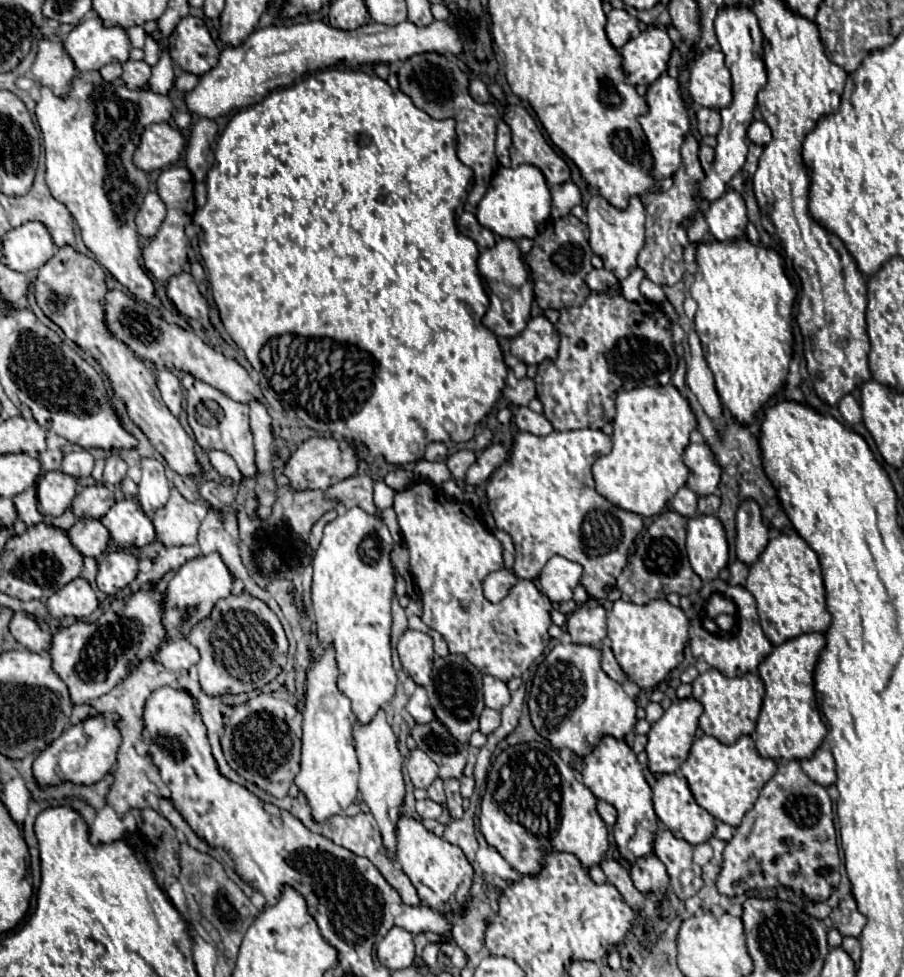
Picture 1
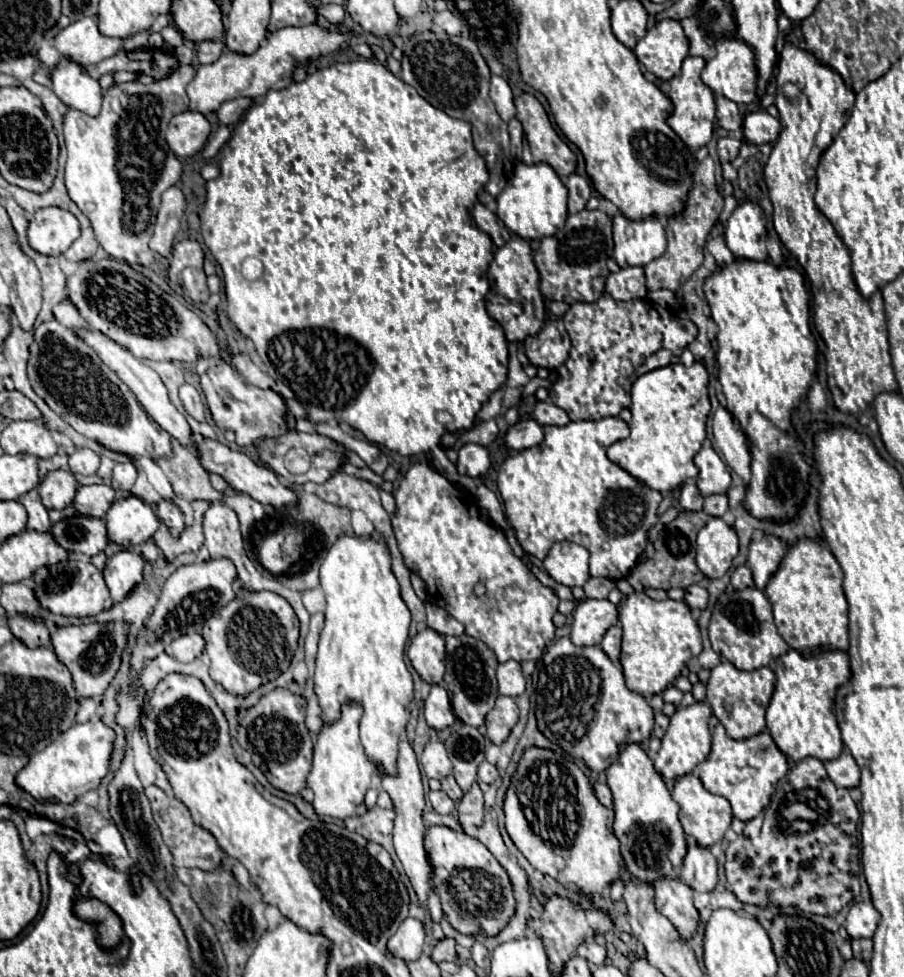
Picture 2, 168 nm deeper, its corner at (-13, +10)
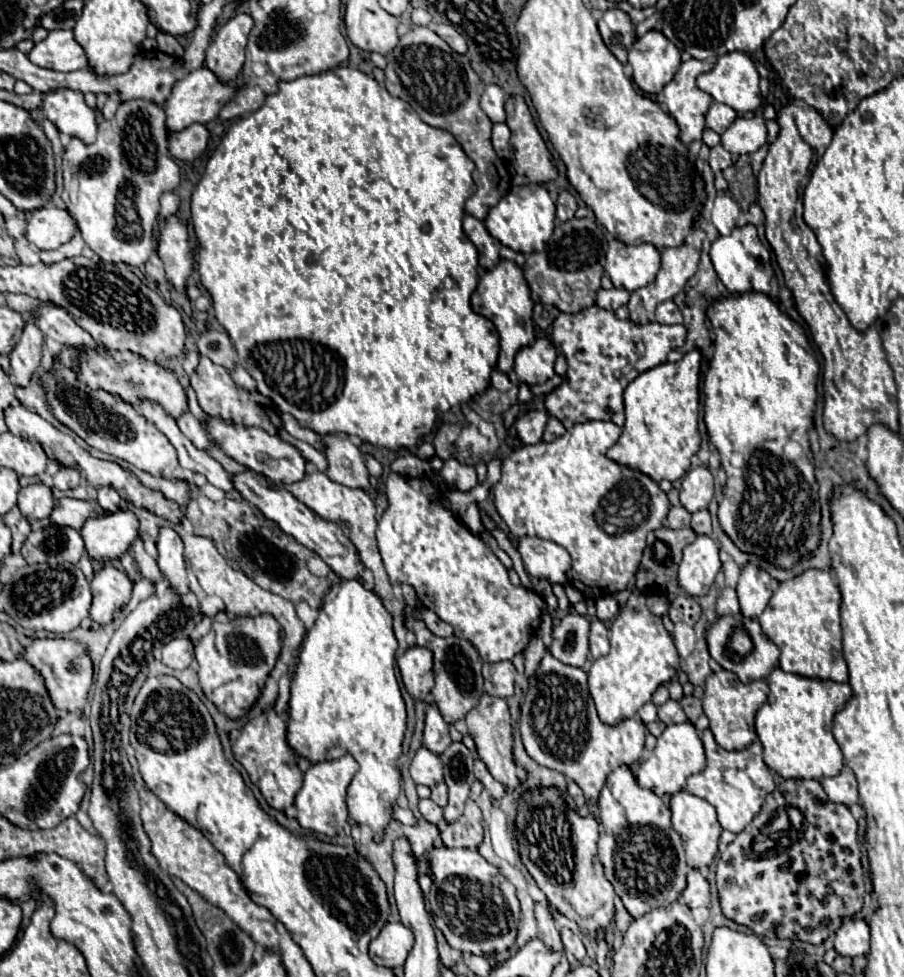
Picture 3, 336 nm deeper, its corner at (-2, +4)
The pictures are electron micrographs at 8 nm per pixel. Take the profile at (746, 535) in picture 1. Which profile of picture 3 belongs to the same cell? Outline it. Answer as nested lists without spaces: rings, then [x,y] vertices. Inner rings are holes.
[[[746,563],[742,567],[736,591],[740,599],[740,611],[744,615],[758,617],[760,611],[764,611],[768,599],[772,597],[772,581],[774,579],[754,563]]]

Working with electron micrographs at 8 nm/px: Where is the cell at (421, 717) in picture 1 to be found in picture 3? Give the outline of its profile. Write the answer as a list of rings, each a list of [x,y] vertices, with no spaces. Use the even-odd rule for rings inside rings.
[[[428,705],[424,725],[424,747],[428,747],[434,753],[442,753],[450,741],[452,739],[448,735],[448,723],[444,723],[436,705]]]

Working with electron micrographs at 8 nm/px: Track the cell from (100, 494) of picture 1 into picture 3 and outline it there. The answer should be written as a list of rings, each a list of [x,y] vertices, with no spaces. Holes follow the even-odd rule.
[[[64,497],[64,499],[58,499],[58,503],[52,511],[52,521],[56,525],[68,525],[68,527],[80,529],[92,511],[94,511],[94,505],[90,501]]]

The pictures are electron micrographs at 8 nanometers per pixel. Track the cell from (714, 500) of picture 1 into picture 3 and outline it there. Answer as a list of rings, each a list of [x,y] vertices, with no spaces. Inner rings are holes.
[[[700,509],[696,513],[692,513],[692,523],[690,527],[696,531],[696,533],[702,533],[702,535],[708,535],[712,531],[712,523],[710,523],[710,511],[708,509]]]

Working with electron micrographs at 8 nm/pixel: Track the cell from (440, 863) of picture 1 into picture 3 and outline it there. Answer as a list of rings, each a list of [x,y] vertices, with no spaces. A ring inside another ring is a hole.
[[[434,847],[428,851],[428,859],[430,877],[434,881],[434,891],[430,895],[430,901],[434,903],[430,903],[430,913],[446,941],[454,949],[474,955],[490,955],[508,949],[516,939],[520,921],[520,903],[514,885],[508,883],[478,851]]]

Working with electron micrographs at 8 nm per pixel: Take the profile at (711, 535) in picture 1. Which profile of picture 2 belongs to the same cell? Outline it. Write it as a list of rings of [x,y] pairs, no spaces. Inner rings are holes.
[[[713,517],[697,535],[697,567],[709,579],[719,579],[739,553],[735,529]]]

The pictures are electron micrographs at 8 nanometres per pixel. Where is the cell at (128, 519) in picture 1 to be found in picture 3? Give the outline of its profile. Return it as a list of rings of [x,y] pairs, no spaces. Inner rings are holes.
[[[132,511],[102,513],[90,517],[80,533],[90,557],[108,563],[130,549],[138,537],[138,519]]]

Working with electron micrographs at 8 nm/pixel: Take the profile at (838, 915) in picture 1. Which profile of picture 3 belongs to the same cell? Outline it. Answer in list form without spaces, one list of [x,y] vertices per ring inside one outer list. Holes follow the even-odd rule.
[[[846,919],[834,937],[834,949],[840,955],[866,955],[870,947],[870,933],[864,919]]]

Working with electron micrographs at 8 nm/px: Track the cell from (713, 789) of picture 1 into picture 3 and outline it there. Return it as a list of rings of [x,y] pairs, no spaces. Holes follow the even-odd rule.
[[[710,729],[702,733],[702,743],[706,749],[706,769],[690,775],[686,789],[712,803],[718,811],[718,821],[726,831],[740,833],[758,813],[764,803],[764,797],[776,787],[770,767],[764,763],[764,751],[760,741],[754,741],[750,747],[740,751],[726,751],[716,741]]]

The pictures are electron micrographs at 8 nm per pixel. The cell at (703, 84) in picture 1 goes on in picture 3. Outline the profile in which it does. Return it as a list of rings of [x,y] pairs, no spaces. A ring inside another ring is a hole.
[[[732,51],[732,53],[726,53],[726,55],[720,55],[714,63],[714,67],[708,71],[708,73],[702,73],[696,83],[702,91],[706,91],[708,95],[712,95],[714,101],[718,103],[724,103],[728,107],[732,107],[734,111],[738,113],[746,113],[746,111],[756,111],[762,103],[762,97],[760,97],[760,87],[758,87],[758,81],[760,81],[760,75],[752,63],[752,59],[742,53],[742,51]]]

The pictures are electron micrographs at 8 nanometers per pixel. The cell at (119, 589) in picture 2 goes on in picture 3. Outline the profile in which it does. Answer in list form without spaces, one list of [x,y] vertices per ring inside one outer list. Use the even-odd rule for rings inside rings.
[[[106,565],[102,567],[94,579],[92,579],[92,609],[90,615],[98,623],[110,623],[114,615],[128,603],[132,593],[132,581],[128,575],[114,567]]]

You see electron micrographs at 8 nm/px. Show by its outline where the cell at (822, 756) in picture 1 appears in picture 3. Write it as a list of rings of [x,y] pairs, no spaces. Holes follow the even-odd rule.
[[[844,767],[838,775],[824,777],[824,779],[820,779],[820,783],[822,783],[828,799],[832,799],[834,803],[844,803],[844,805],[858,803],[856,777],[852,775],[852,769]]]

